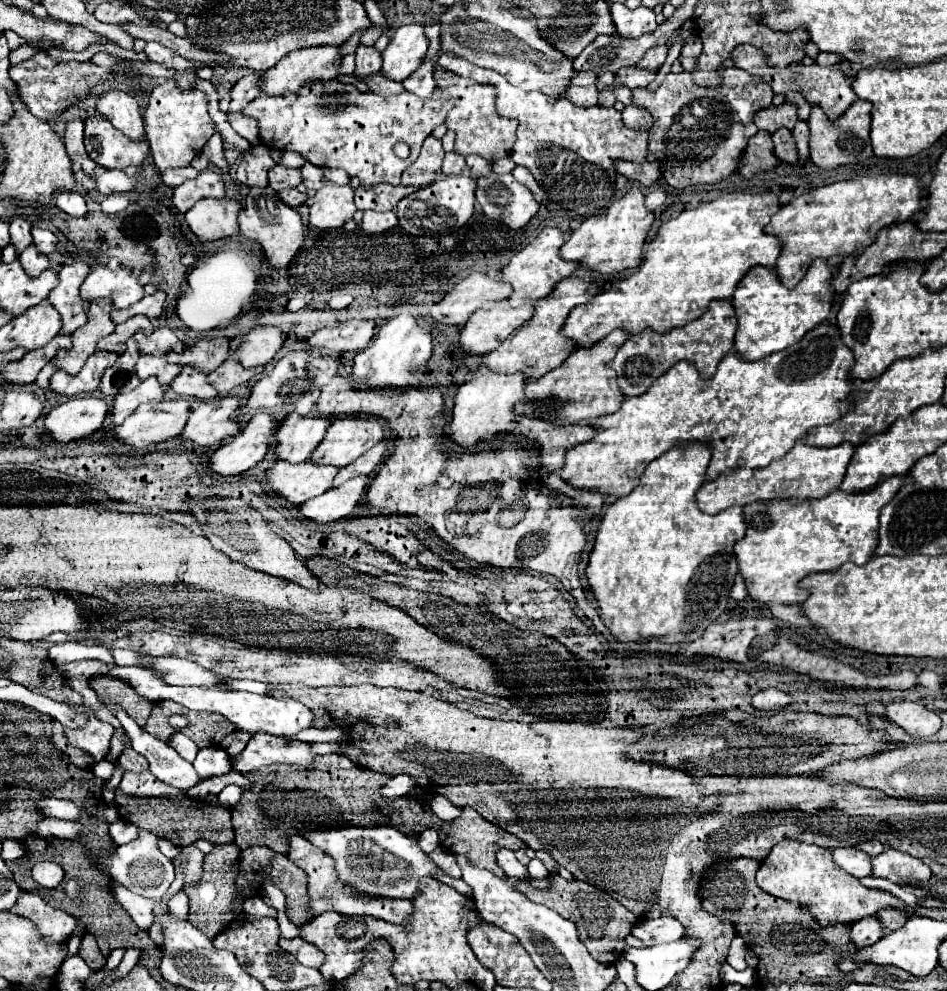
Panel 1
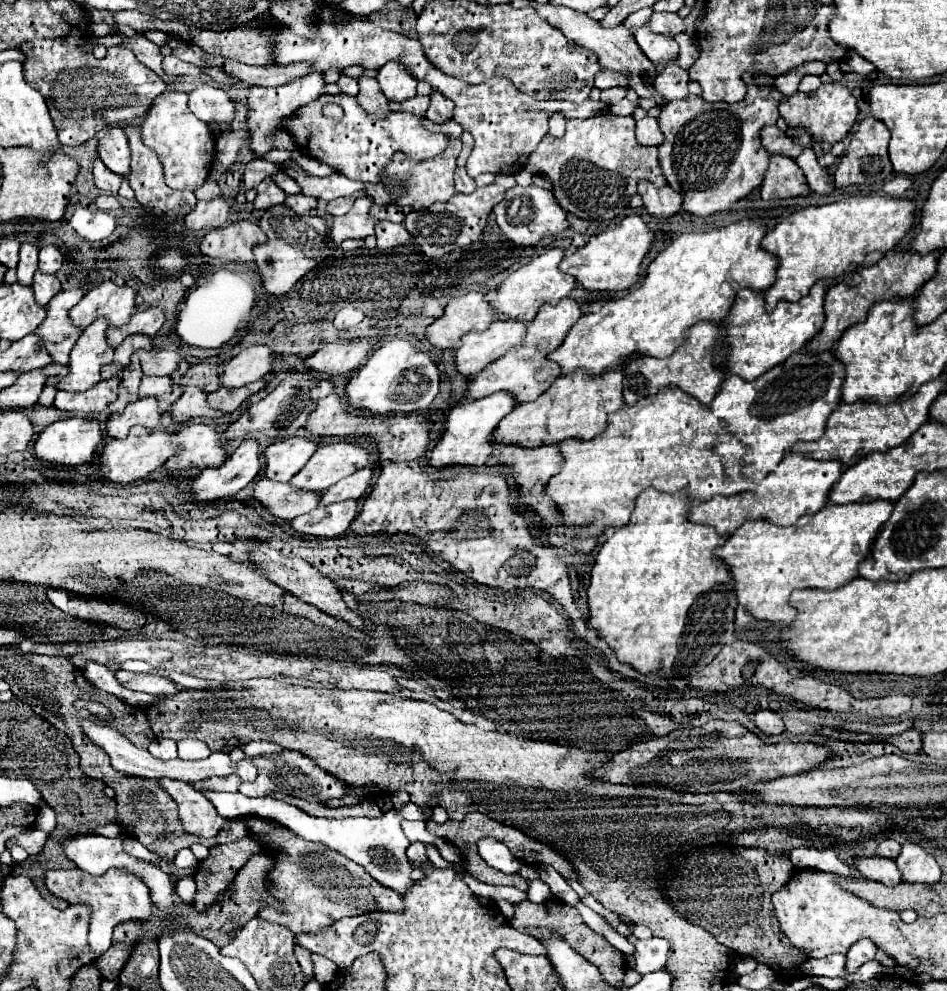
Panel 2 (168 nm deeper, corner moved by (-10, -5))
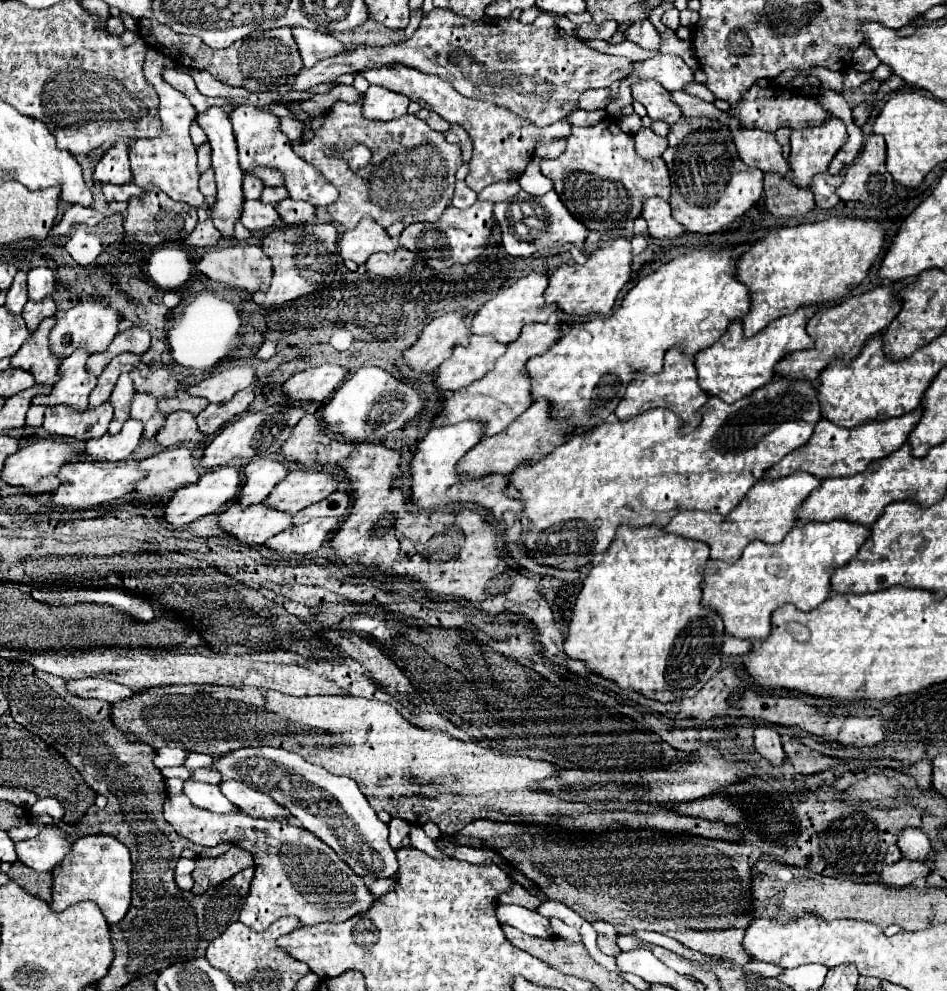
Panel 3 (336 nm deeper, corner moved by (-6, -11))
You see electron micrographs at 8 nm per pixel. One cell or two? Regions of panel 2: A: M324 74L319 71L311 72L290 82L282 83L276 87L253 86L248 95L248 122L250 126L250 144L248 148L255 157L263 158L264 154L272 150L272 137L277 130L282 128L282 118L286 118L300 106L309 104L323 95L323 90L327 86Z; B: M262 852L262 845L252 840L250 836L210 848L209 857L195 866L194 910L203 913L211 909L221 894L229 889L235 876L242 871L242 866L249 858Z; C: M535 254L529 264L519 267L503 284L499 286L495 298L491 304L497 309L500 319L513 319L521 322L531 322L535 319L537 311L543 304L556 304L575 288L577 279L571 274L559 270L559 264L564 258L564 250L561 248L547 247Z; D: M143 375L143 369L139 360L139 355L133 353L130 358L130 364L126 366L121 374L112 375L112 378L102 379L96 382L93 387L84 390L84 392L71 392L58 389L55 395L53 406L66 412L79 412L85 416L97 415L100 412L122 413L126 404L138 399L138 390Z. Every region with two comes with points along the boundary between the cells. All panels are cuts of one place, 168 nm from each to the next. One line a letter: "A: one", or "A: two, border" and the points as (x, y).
A: one
B: one
C: one
D: two, border (120, 374), (116, 398), (106, 407), (106, 410)

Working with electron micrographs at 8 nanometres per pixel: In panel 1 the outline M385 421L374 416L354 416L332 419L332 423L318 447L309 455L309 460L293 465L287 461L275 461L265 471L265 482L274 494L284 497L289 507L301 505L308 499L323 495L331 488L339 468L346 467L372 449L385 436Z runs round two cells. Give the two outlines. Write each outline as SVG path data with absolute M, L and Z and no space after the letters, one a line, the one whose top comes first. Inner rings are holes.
M374 416L334 418L321 443L309 455L309 460L315 465L330 465L336 468L346 467L361 455L367 453L369 449L372 449L378 441L382 441L385 432L385 421Z
M278 460L266 469L264 480L274 494L284 497L293 508L332 489L338 471L339 468L315 465L310 460L295 465Z

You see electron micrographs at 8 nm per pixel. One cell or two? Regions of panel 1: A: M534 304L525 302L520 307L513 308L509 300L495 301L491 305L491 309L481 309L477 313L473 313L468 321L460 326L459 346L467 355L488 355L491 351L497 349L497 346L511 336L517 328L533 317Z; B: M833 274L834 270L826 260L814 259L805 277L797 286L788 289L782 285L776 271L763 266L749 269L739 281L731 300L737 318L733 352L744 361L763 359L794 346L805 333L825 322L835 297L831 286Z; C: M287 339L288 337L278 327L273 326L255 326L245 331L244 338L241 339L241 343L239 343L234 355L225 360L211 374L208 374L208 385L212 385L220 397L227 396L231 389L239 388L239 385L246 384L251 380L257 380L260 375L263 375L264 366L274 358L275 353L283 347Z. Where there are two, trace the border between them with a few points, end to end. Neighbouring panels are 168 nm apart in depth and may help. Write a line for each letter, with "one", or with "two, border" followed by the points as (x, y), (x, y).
A: one
B: one
C: two, border (232, 357), (245, 368), (257, 365), (263, 366)

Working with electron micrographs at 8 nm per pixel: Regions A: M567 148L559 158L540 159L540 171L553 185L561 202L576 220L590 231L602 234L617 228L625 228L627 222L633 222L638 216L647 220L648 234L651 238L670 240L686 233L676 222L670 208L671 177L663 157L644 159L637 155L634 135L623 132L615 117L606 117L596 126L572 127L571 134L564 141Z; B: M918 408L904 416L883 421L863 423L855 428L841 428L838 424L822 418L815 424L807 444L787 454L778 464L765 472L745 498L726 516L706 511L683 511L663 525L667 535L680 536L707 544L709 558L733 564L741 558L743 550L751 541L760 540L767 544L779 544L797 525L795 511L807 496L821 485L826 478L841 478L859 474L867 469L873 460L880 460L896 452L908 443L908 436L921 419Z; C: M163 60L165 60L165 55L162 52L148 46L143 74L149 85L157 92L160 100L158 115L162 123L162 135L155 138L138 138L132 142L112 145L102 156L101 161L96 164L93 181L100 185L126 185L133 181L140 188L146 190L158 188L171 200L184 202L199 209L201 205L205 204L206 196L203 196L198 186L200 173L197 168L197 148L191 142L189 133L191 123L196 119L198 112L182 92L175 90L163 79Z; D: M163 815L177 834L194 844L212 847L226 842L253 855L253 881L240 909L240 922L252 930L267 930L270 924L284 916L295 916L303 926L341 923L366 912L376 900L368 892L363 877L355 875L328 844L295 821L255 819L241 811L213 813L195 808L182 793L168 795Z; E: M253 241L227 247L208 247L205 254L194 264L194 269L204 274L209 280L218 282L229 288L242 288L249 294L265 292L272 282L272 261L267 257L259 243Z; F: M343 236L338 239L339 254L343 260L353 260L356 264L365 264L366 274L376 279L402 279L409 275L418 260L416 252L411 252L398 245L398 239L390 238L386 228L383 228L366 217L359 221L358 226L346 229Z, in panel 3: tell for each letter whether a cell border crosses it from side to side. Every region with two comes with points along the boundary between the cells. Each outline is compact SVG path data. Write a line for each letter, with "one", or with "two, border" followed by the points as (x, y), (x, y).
A: two, border (669, 201), (657, 196), (647, 197), (643, 201), (640, 214)
B: two, border (764, 477), (780, 478), (794, 471), (806, 471), (820, 481)
C: two, border (129, 142), (128, 158), (133, 180)
D: one
E: one
F: two, border (399, 246), (392, 254), (377, 251), (365, 263)

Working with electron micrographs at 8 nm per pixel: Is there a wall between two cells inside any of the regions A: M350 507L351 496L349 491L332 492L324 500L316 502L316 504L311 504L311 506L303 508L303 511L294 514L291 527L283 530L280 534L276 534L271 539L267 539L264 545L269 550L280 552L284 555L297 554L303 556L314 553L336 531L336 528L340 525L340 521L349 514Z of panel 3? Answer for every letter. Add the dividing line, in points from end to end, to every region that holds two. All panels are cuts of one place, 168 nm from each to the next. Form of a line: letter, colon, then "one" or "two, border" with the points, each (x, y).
A: two, border (340, 520), (333, 516), (317, 516), (302, 524), (292, 525)

